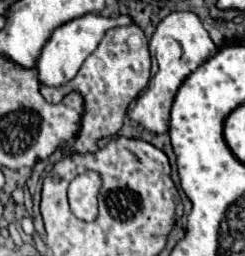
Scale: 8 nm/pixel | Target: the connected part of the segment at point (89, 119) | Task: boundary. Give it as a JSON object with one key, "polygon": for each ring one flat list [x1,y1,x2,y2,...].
{"polygon":[[137,25,113,27,105,33,99,47,85,59,79,73,61,85,59,89,41,89,41,95,49,103,59,103,67,93,79,91,85,99,85,115,81,121,81,129,75,141,77,153,95,151,101,139,113,139,117,131,123,127,123,119,127,115,129,103,137,99,137,95,147,87,151,77,151,59,147,51,147,39]]}

